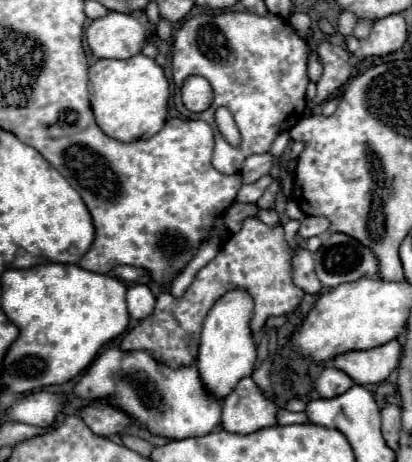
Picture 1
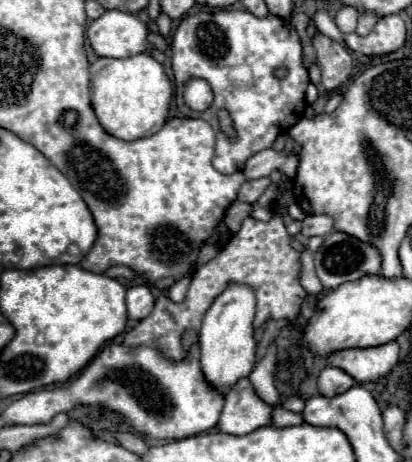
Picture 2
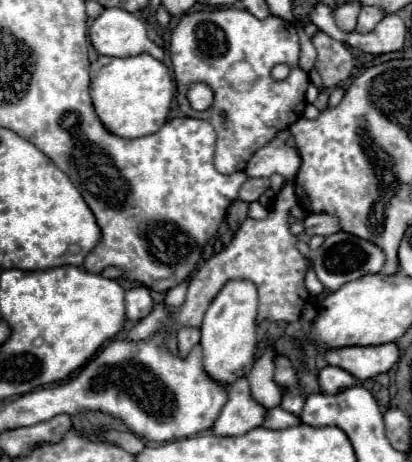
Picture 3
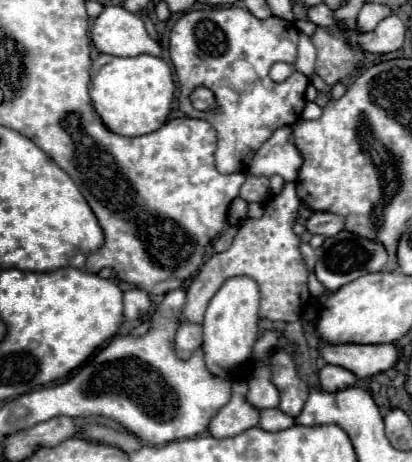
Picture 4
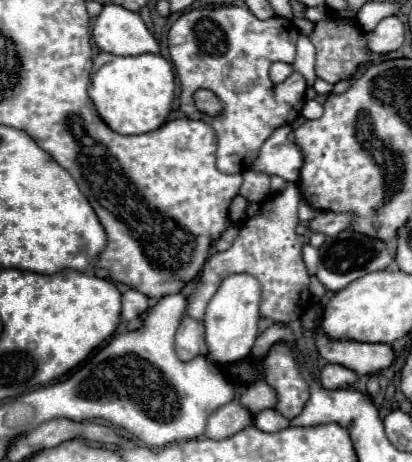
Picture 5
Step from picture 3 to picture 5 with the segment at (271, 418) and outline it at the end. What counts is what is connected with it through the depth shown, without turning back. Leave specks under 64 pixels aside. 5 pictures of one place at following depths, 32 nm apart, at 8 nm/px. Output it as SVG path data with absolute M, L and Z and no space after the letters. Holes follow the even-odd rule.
M262 410L256 414L256 428L264 430L264 432L278 432L290 426L290 420L286 416L282 416L278 410Z

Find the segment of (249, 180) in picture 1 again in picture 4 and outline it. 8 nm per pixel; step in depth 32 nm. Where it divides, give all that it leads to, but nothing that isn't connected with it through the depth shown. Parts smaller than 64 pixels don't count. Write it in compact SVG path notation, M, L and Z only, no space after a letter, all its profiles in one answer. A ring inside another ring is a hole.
M284 126L272 134L272 138L254 154L248 164L252 176L280 174L286 182L294 182L302 164L302 156L294 144L290 144L290 126Z

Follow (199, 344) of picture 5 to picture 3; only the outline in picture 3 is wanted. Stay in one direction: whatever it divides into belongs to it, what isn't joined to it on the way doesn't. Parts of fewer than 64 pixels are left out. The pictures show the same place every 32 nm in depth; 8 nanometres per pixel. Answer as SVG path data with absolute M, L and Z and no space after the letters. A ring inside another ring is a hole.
M182 328L180 330L180 356L186 358L192 346L200 342L200 330L198 328Z

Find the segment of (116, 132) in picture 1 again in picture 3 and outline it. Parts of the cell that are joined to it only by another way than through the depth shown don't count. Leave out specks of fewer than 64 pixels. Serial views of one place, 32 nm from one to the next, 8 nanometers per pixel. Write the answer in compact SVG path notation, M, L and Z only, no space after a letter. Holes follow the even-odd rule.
M150 54L130 58L98 56L90 66L90 96L94 110L110 134L120 138L140 138L154 134L168 118L174 84L166 66Z

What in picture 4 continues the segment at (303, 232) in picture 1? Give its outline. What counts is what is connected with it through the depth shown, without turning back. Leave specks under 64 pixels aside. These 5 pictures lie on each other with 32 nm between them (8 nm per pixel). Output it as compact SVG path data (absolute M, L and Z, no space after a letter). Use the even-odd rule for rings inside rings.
M314 212L306 220L306 230L310 234L322 234L322 236L334 236L344 228L344 220L330 212Z

